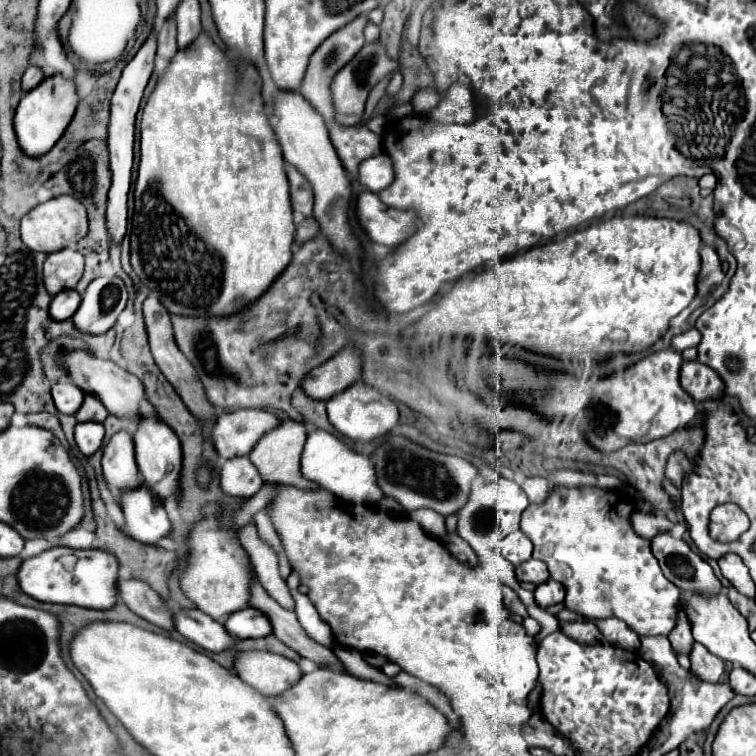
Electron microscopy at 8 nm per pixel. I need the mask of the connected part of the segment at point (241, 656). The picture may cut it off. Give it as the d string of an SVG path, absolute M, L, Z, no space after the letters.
M269 650L237 652L233 666L237 676L265 698L283 694L301 678L301 668L295 662Z

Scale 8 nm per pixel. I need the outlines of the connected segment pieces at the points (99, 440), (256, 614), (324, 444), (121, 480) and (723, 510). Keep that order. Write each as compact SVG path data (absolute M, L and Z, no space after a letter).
M83 422L75 426L75 442L85 456L91 456L101 448L105 436L105 428L99 422Z
M245 608L229 616L225 628L239 638L259 638L273 632L269 618L257 608Z
M311 430L307 436L307 448L301 454L301 474L307 480L313 480L321 484L325 490L329 490L335 498L349 502L349 504L365 504L373 506L381 498L385 498L375 482L375 468L371 466L371 460L363 454L353 452L347 444L337 440L333 434L325 430Z
M127 432L113 434L107 446L103 448L103 456L101 456L103 476L117 500L123 490L135 488L141 484L133 450L135 446L131 442L131 434Z
M735 504L717 506L711 512L709 534L713 540L719 540L719 542L737 540L747 528L749 528L749 518Z

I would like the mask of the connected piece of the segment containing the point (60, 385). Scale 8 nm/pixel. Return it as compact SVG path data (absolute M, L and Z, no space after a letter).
M63 380L63 382L57 382L51 386L51 394L53 394L53 400L55 400L55 406L59 412L63 414L75 414L79 410L79 406L83 404L83 390L79 390L73 382L69 380Z

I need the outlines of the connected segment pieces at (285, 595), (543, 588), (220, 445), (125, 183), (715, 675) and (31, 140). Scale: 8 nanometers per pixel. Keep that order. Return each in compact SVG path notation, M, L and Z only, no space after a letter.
M251 522L251 524L243 526L243 530L239 530L239 542L249 552L251 564L253 564L255 574L257 574L261 586L265 588L265 592L275 602L279 602L279 606L283 606L285 610L293 610L295 600L287 588L287 582L279 574L277 554L267 542L263 542L259 538L255 522Z
M553 578L539 584L535 590L535 600L541 608L547 608L551 604L559 604L559 602L563 602L563 598L565 598L565 588L563 588L563 584L559 584Z
M231 410L221 412L211 428L211 442L219 460L229 460L235 456L247 456L263 434L271 432L281 424L269 410Z
M153 36L147 38L147 42L141 46L137 56L125 66L121 80L117 84L117 90L111 100L111 124L109 124L109 138L107 138L107 150L109 150L109 162L111 162L111 174L113 184L109 190L109 204L107 204L107 220L111 222L113 230L113 242L121 242L127 228L127 192L131 184L131 164L133 164L133 130L135 130L135 114L139 110L139 102L143 96L143 90L151 78L153 72L153 60L155 60L155 48L157 42Z
M697 646L691 652L691 674L703 682L719 682L723 674L723 660L713 656L705 646Z
M53 74L45 78L39 86L35 86L35 90L29 90L21 98L15 114L15 134L21 150L29 156L43 156L45 152L49 152L69 126L77 104L79 94L75 88L75 80L65 78L63 74Z

